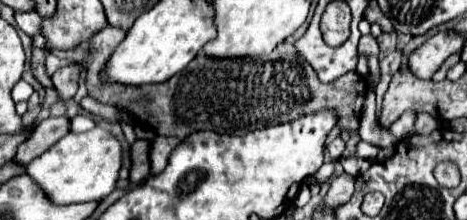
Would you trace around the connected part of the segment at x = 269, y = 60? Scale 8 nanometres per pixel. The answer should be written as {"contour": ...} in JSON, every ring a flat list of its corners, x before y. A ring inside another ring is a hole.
{"contour":[[105,27,89,41,79,43,73,49,51,53,59,59,85,65,85,79,89,83,89,95,101,103,123,105,129,109,141,127,151,127,159,135,185,139,193,131,219,131,229,135,243,135,255,131,257,127,267,127,275,123,287,123,299,115,321,109,337,109,339,127,345,131,355,131,359,127,361,105,365,99,365,79,355,71,345,73,333,83,323,85,317,79,313,67,297,53,295,45,283,41,269,55,249,55,215,59,199,53,185,71,173,75,165,83,153,87,125,87,123,83,101,81,101,71,109,61,109,55,125,39,125,33,117,27]]}

